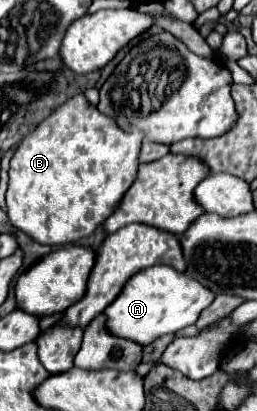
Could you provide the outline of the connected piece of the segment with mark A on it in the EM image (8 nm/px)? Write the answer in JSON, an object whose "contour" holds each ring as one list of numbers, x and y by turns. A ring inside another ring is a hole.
{"contour":[[154,265,148,269,142,269,138,275,134,275,122,289,122,293,116,297,114,303,110,303,106,307,106,317,108,317,108,329,124,339,132,339,140,345,148,345,152,341,156,341,158,337,166,335,166,333,176,333,184,327,190,327,198,321,200,313,214,301,214,293,210,289,206,289,204,285,198,285,198,281,194,281,190,275,186,273,178,273,174,267,170,265]]}

